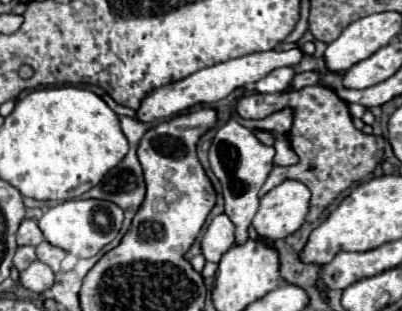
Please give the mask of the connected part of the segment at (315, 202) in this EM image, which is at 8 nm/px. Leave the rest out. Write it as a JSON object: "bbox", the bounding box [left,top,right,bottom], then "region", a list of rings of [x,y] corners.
{"bbox":[237,86,383,222],"region":[[[307,86],[297,92],[283,92],[283,94],[251,94],[243,96],[237,102],[237,114],[247,120],[267,118],[283,108],[293,110],[293,126],[289,128],[289,144],[293,152],[299,156],[295,166],[275,166],[261,188],[261,196],[265,196],[273,186],[285,180],[299,180],[311,190],[311,202],[307,212],[307,222],[315,222],[323,210],[353,182],[365,178],[377,166],[377,156],[381,154],[383,138],[381,136],[367,136],[359,132],[349,114],[347,102],[343,102],[335,90],[323,86]]]}

